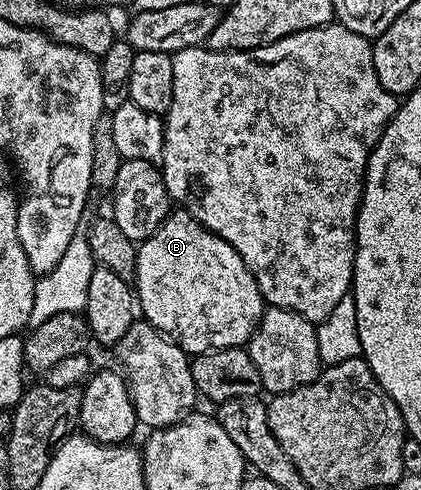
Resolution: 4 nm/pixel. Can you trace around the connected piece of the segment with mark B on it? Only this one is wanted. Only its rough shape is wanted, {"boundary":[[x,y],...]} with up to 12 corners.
{"boundary":[[190,212],[137,244],[135,304],[186,354],[248,345],[251,270]]}

